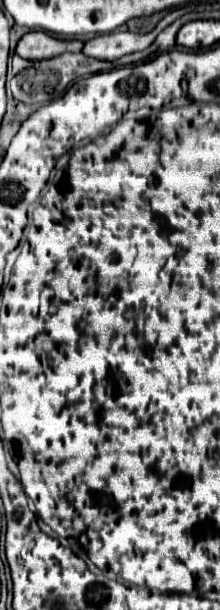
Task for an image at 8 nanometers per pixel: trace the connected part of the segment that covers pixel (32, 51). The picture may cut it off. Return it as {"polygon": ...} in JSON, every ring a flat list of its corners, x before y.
{"polygon":[[28,32,18,40,16,54,26,60,42,60,58,56,62,52,80,52,82,40,66,40,50,36,48,32]]}

